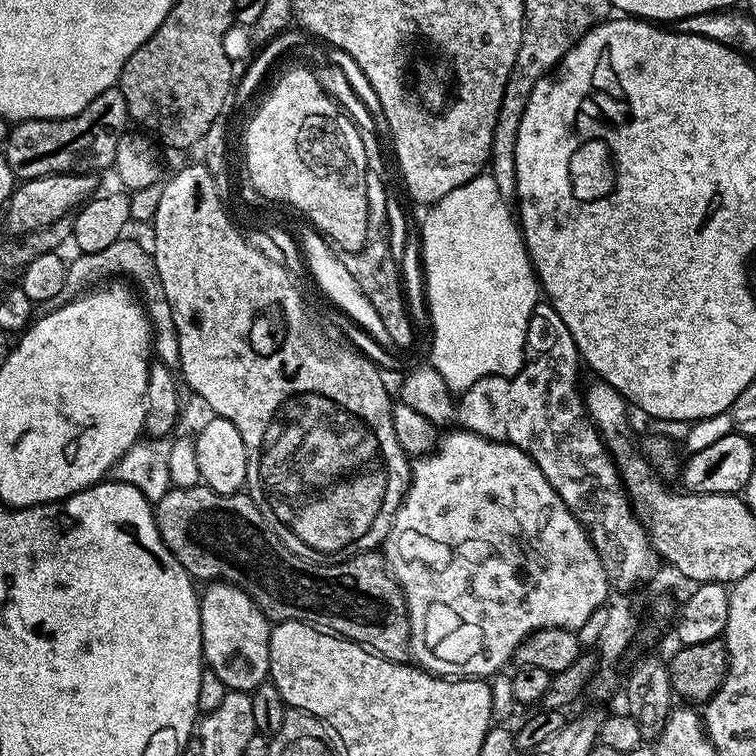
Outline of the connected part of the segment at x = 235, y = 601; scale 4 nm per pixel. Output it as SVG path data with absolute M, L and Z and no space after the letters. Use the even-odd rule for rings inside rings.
M212 582L199 593L200 625L202 626L202 646L205 665L218 678L222 678L225 689L251 694L254 689L269 679L268 675L268 633L270 621L262 609L244 591L233 584Z

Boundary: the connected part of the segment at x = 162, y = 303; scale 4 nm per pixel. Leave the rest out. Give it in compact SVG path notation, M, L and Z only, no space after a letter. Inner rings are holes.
M120 237L120 239L104 248L104 250L99 250L99 252L81 254L76 260L68 264L64 285L62 285L59 293L53 295L50 300L37 303L37 311L43 316L53 313L54 310L68 305L77 296L84 295L85 292L106 279L114 277L128 279L138 289L145 311L152 323L155 359L159 363L166 365L167 368L179 369L180 351L178 350L177 327L174 326L173 311L170 309L170 302L167 301L166 290L163 289L162 280L158 276L157 264L154 262L151 251L145 245L143 247L138 241L128 237Z

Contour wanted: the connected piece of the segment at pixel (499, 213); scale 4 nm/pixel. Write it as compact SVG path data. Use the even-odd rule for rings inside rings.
M491 174L478 175L466 186L458 186L458 190L450 190L446 198L431 205L427 209L428 217L424 225L418 228L422 245L422 267L424 269L424 282L428 298L428 314L430 329L432 328L432 360L431 367L444 379L444 384L453 393L466 391L474 382L487 376L516 376L520 367L524 365L524 347L526 346L526 330L528 320L532 317L534 306L542 296L542 289L536 279L536 271L532 268L532 260L528 256L528 247L524 245L524 235L520 232L520 225L514 215L513 205L506 198L502 198L502 190L498 190L498 182L494 182Z

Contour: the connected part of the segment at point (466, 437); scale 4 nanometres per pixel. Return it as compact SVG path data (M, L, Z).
M448 430L439 437L435 449L427 456L419 457L411 465L412 478L408 486L408 493L398 506L392 519L392 528L388 531L386 541L386 563L396 578L396 583L404 591L404 601L408 607L408 621L410 622L411 655L416 656L415 663L425 672L433 673L445 678L492 678L492 675L503 666L507 660L511 661L516 655L516 648L529 634L537 632L539 628L558 626L559 628L580 628L594 610L605 607L610 585L608 575L602 566L602 558L593 546L587 530L574 518L572 511L558 498L554 486L546 482L542 470L538 470L536 463L518 446L505 444L503 440L488 440L473 432L463 430Z

